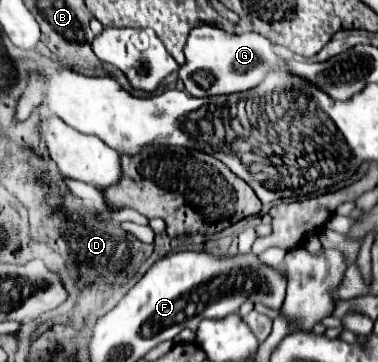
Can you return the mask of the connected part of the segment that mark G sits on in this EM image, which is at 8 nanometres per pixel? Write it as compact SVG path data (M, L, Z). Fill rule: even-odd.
M199 25L191 29L185 43L185 59L185 65L179 69L179 79L193 97L247 91L259 85L265 73L279 63L273 45L263 35L231 35L215 25Z

